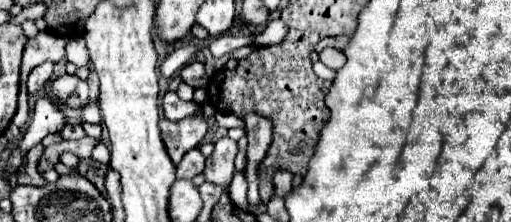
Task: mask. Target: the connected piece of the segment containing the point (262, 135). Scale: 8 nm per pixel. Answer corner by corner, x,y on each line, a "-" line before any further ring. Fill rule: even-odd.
244,114
242,116
246,126
246,138
248,138
248,202
250,204
262,204
258,196
258,164
268,152
268,146
272,142
272,122
266,116
260,114

